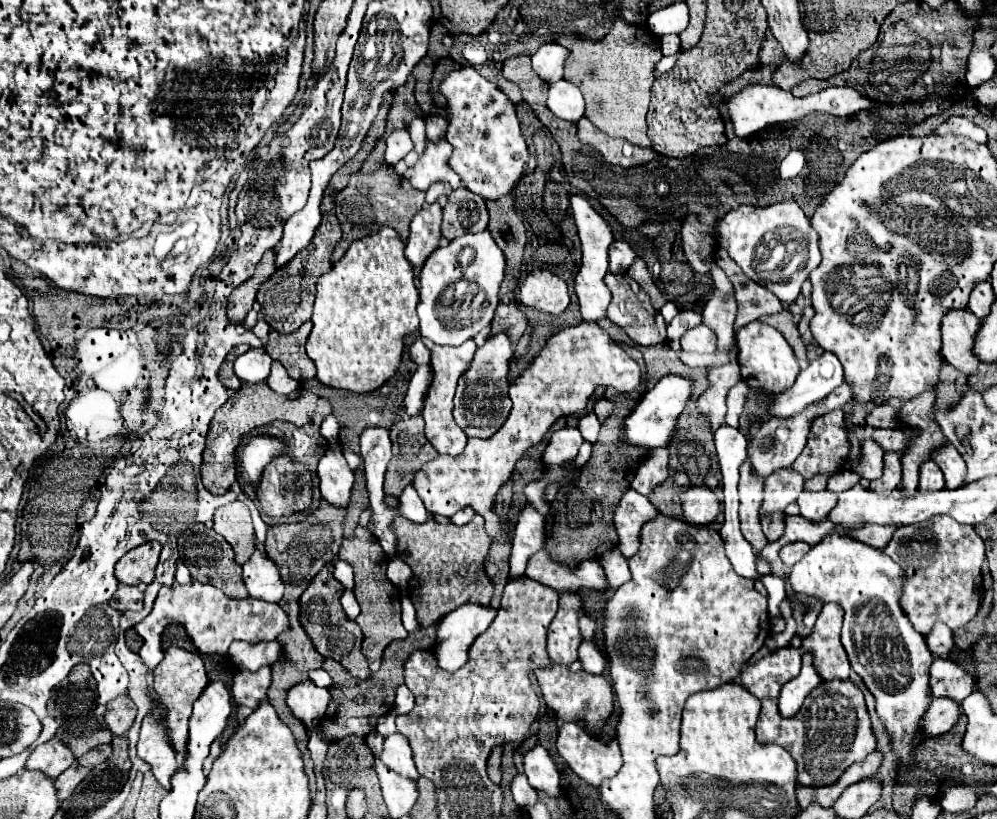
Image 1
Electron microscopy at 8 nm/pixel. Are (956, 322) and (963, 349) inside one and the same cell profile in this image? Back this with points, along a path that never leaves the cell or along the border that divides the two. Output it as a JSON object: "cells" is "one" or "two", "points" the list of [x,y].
{"cells":"one","points":[[958,336]]}

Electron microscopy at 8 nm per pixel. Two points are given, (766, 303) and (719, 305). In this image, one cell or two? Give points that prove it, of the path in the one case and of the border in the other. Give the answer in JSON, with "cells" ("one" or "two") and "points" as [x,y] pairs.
{"cells":"two","points":[[715,259],[716,264],[727,274],[734,289],[737,304],[734,336]]}

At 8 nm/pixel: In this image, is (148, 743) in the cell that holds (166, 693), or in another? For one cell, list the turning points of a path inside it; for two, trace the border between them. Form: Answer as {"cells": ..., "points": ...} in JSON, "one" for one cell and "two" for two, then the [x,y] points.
{"cells":"two","points":[[155,701],[163,704],[165,723],[169,732],[168,740],[171,742],[171,747],[175,750],[178,762],[181,763]]}

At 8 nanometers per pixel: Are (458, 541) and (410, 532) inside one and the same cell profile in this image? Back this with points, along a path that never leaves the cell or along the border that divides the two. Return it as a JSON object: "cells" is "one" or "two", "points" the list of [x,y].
{"cells":"one","points":[[434,541]]}

